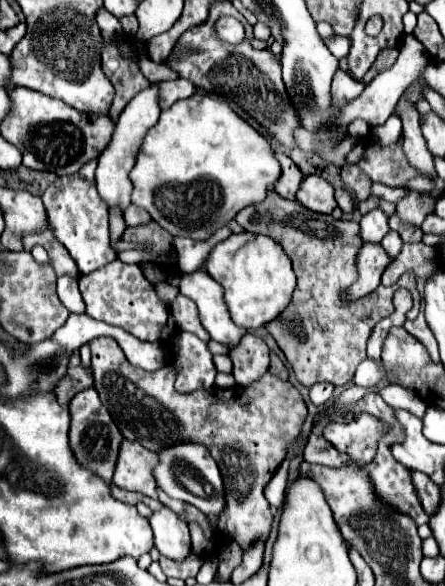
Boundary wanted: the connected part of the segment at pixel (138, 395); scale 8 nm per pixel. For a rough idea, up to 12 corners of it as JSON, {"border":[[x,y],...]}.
{"border":[[89,343],[95,391],[123,437],[205,445],[225,483],[217,521],[267,539],[263,489],[307,417],[289,381],[181,395],[177,369]]}

